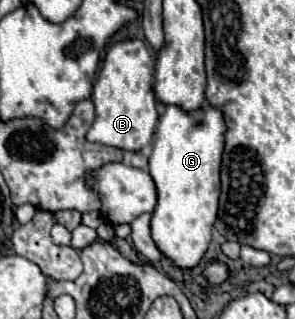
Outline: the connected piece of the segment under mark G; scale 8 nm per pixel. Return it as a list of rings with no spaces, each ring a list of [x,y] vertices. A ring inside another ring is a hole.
[[[169,105],[165,115],[159,119],[155,139],[153,139],[153,153],[149,157],[149,175],[157,187],[157,205],[151,213],[151,237],[159,251],[173,261],[179,269],[193,269],[199,265],[207,247],[211,243],[211,231],[217,219],[219,207],[219,167],[221,167],[221,153],[223,153],[223,133],[225,123],[221,111],[213,109],[211,105],[203,105],[197,111],[185,113],[175,105]]]

